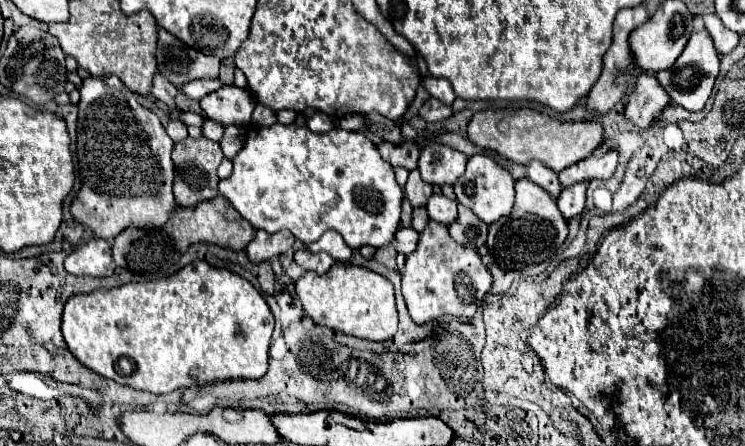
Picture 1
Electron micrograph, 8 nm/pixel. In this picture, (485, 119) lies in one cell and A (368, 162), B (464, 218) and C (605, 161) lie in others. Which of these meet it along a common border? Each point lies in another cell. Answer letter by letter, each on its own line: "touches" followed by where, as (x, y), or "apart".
A: apart
B: apart
C: touches (575, 162)

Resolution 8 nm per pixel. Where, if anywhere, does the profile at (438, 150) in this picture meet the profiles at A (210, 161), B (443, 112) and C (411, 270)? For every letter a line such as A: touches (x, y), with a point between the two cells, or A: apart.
A: apart
B: apart
C: apart

